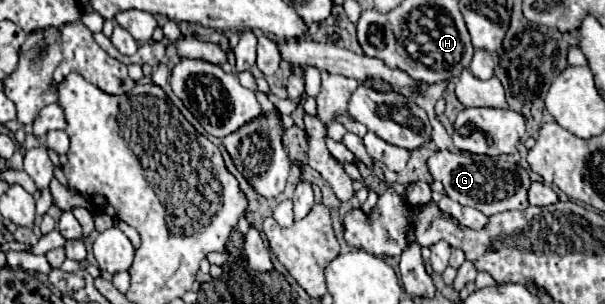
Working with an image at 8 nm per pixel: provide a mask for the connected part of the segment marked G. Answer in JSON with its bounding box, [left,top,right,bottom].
[428,150,530,216]

